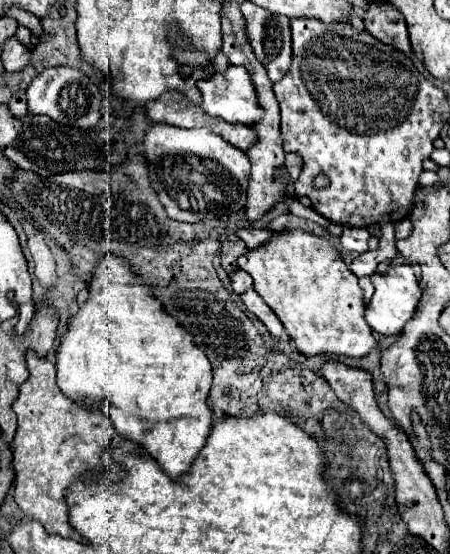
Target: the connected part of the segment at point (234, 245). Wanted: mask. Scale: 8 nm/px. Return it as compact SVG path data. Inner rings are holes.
M235 234L223 236L221 242L223 242L223 248L221 248L221 264L223 264L223 268L225 268L227 274L233 274L237 270L237 258L239 256L245 256L249 252L249 248Z

